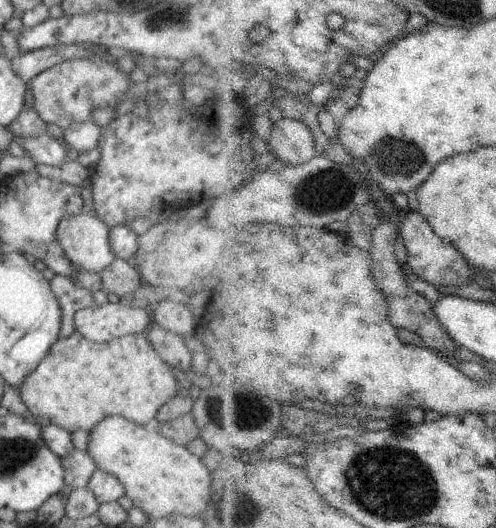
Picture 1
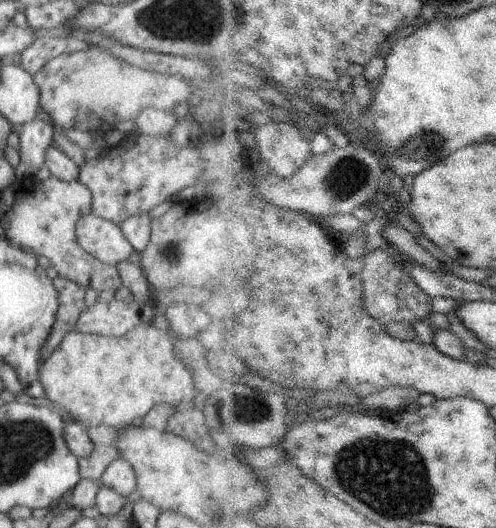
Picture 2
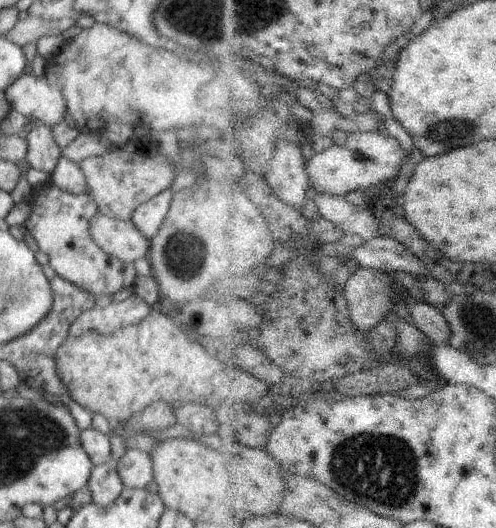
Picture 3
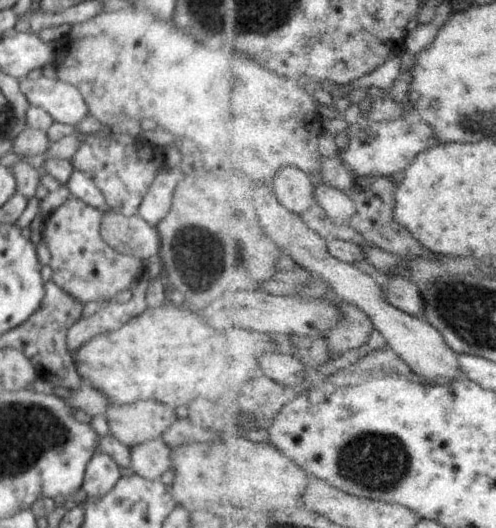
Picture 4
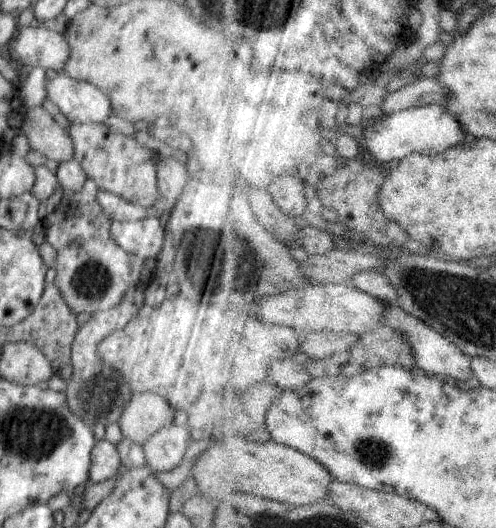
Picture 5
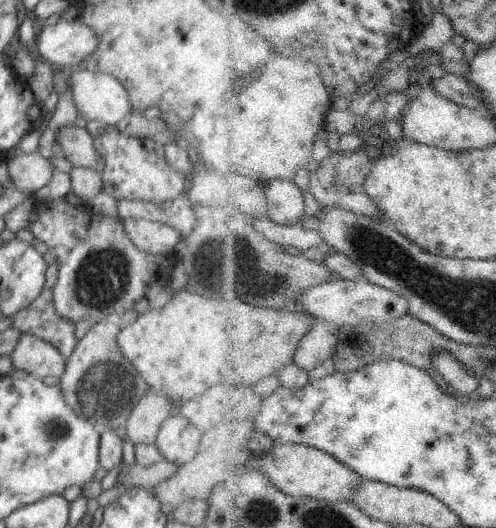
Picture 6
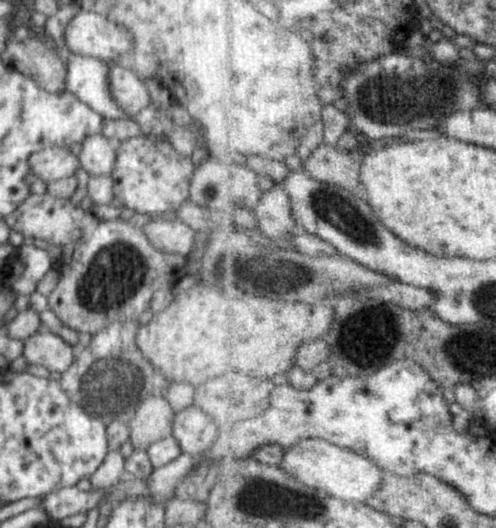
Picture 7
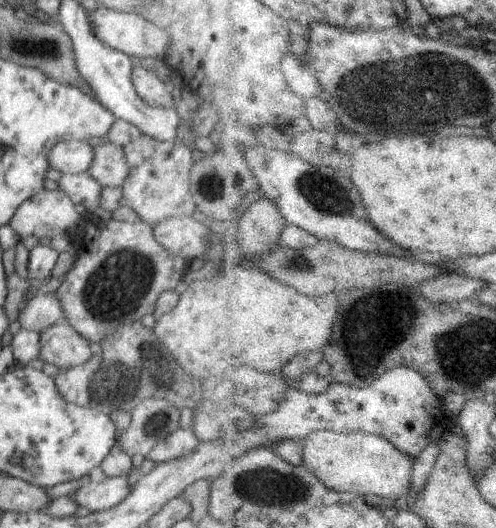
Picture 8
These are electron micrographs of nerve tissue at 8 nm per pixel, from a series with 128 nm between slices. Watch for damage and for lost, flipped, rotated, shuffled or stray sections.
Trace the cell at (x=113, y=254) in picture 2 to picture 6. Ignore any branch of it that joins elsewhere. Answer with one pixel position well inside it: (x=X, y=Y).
(x=155, y=238)

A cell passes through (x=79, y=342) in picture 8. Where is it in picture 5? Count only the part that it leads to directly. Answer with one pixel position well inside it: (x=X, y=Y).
(x=20, y=363)

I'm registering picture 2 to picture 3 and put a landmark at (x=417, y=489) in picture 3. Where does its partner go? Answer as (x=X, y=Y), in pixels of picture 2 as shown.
(x=417, y=489)

